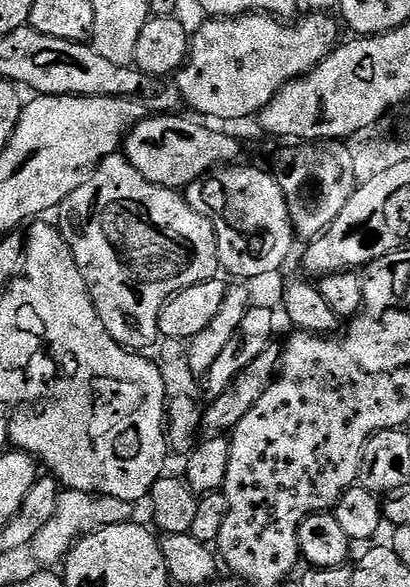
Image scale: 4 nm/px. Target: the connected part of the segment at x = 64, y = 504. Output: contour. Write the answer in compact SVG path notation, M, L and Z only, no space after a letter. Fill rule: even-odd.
M64 489L58 499L54 517L38 535L34 535L31 548L38 561L46 567L56 567L68 556L73 545L86 533L96 533L107 525L127 525L133 520L133 502L101 497L98 493L83 493L77 489Z

